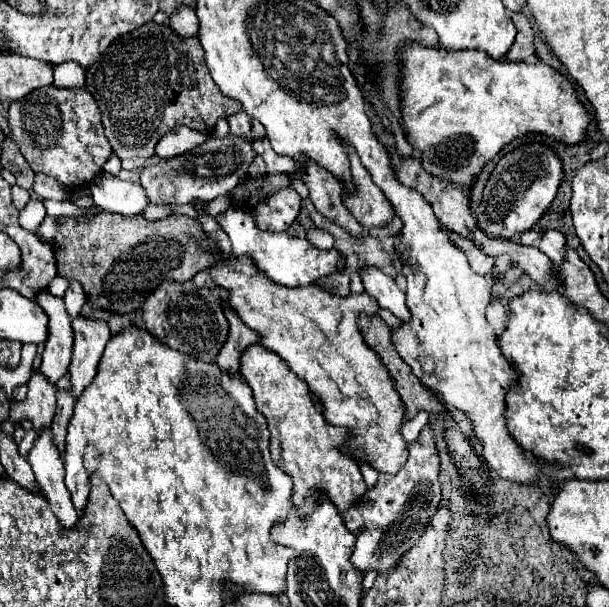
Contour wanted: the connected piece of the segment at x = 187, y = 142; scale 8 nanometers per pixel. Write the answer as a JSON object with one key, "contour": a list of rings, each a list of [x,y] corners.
{"contour":[[[175,126],[173,130],[169,130],[169,132],[161,138],[161,142],[159,142],[157,148],[155,148],[155,154],[159,154],[161,158],[169,160],[169,158],[173,158],[173,156],[179,156],[179,154],[183,154],[183,152],[193,150],[195,146],[203,144],[207,138],[209,138],[209,136],[197,132],[197,130],[189,128],[189,126]]]}

